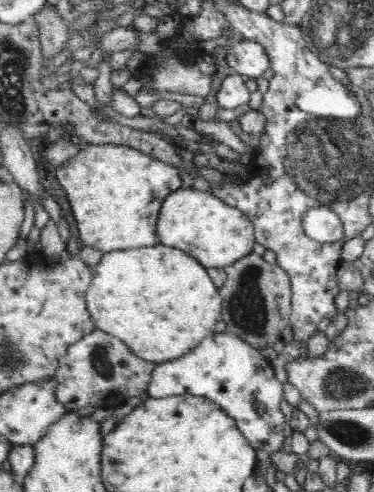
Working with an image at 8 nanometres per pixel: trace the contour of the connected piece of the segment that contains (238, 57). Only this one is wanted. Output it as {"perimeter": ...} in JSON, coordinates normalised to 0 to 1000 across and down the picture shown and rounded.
{"perimeter":[[[647,79],[607,98],[604,128],[636,152],[666,159],[701,157],[706,144],[725,138],[719,114],[690,85]]]}

